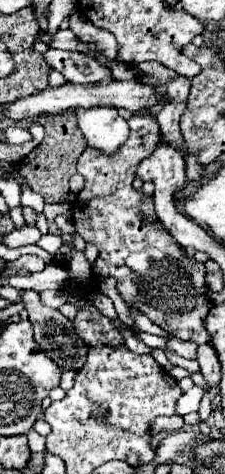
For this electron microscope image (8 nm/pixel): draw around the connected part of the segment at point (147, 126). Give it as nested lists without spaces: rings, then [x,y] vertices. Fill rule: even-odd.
[[[133,117],[129,119],[129,129],[129,139],[115,153],[101,155],[95,149],[85,149],[79,157],[77,173],[85,177],[85,187],[73,203],[75,231],[81,233],[85,241],[97,245],[97,273],[101,277],[117,279],[117,289],[129,307],[145,313],[169,335],[203,345],[209,339],[209,333],[203,327],[203,319],[207,317],[209,309],[205,299],[205,265],[185,255],[185,251],[165,229],[149,225],[157,221],[153,199],[131,187],[139,161],[153,153],[161,137],[157,119]],[[163,303],[191,303],[191,307],[187,311],[165,313]]]

